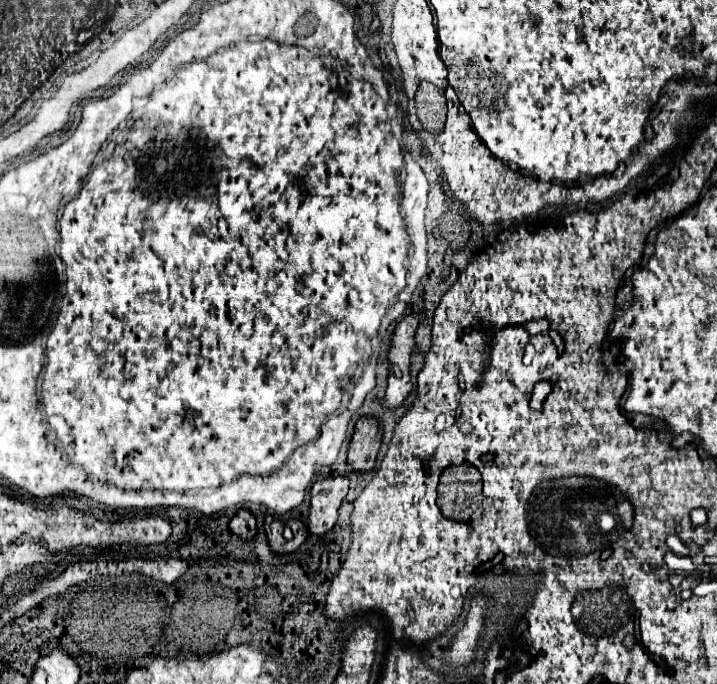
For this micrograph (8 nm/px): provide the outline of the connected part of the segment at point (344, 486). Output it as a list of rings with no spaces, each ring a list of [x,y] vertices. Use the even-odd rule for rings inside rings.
[[[336,476],[322,482],[316,482],[310,490],[310,516],[308,516],[308,532],[312,536],[324,536],[332,530],[338,520],[338,510],[348,494],[348,478]]]

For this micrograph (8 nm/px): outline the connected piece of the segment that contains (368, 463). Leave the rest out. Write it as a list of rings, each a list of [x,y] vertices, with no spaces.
[[[362,418],[356,422],[356,432],[348,448],[348,464],[354,472],[370,472],[374,468],[380,448],[380,430],[374,418]]]

